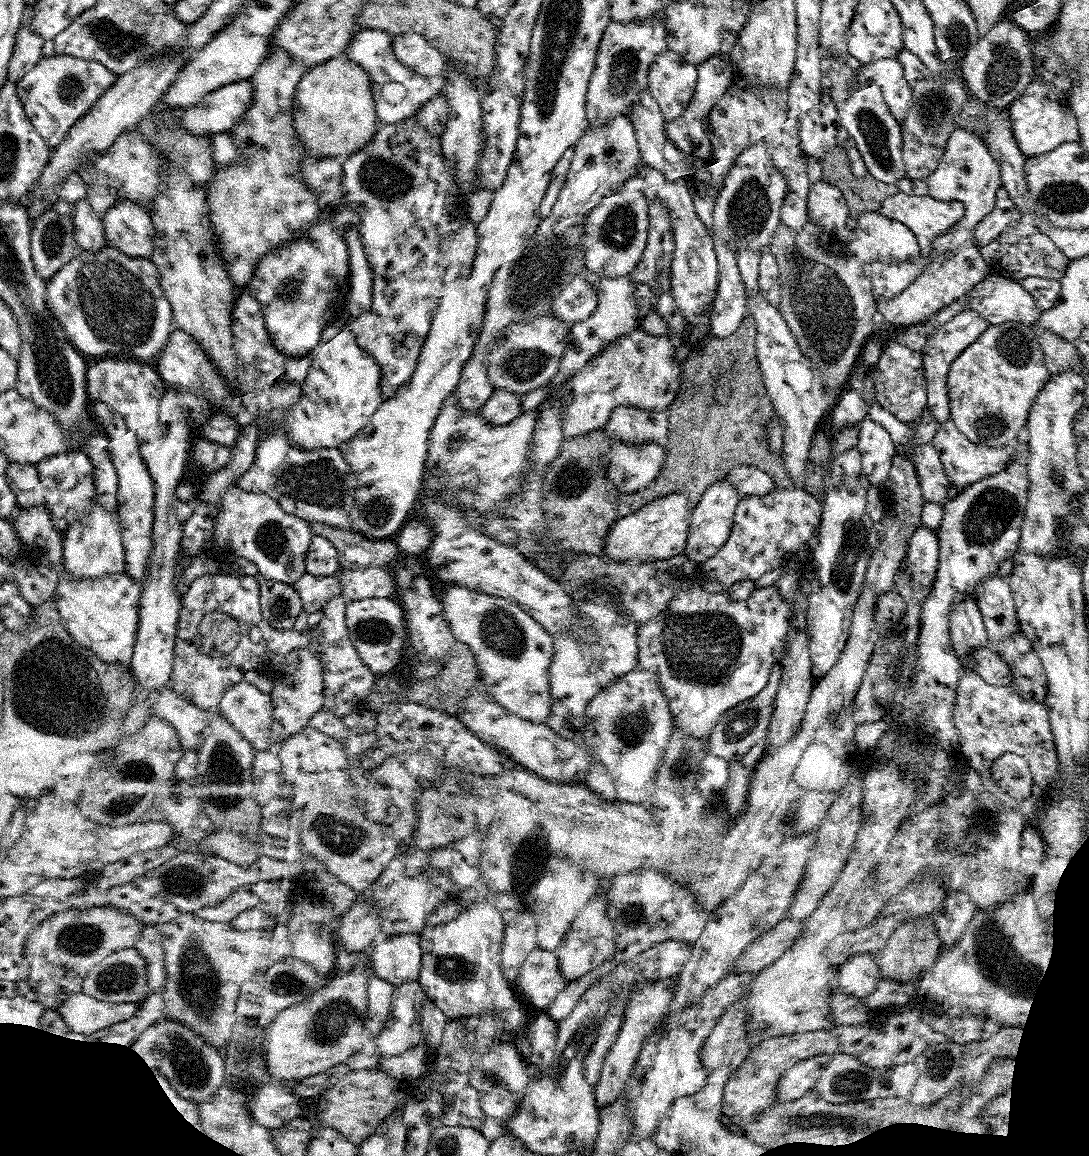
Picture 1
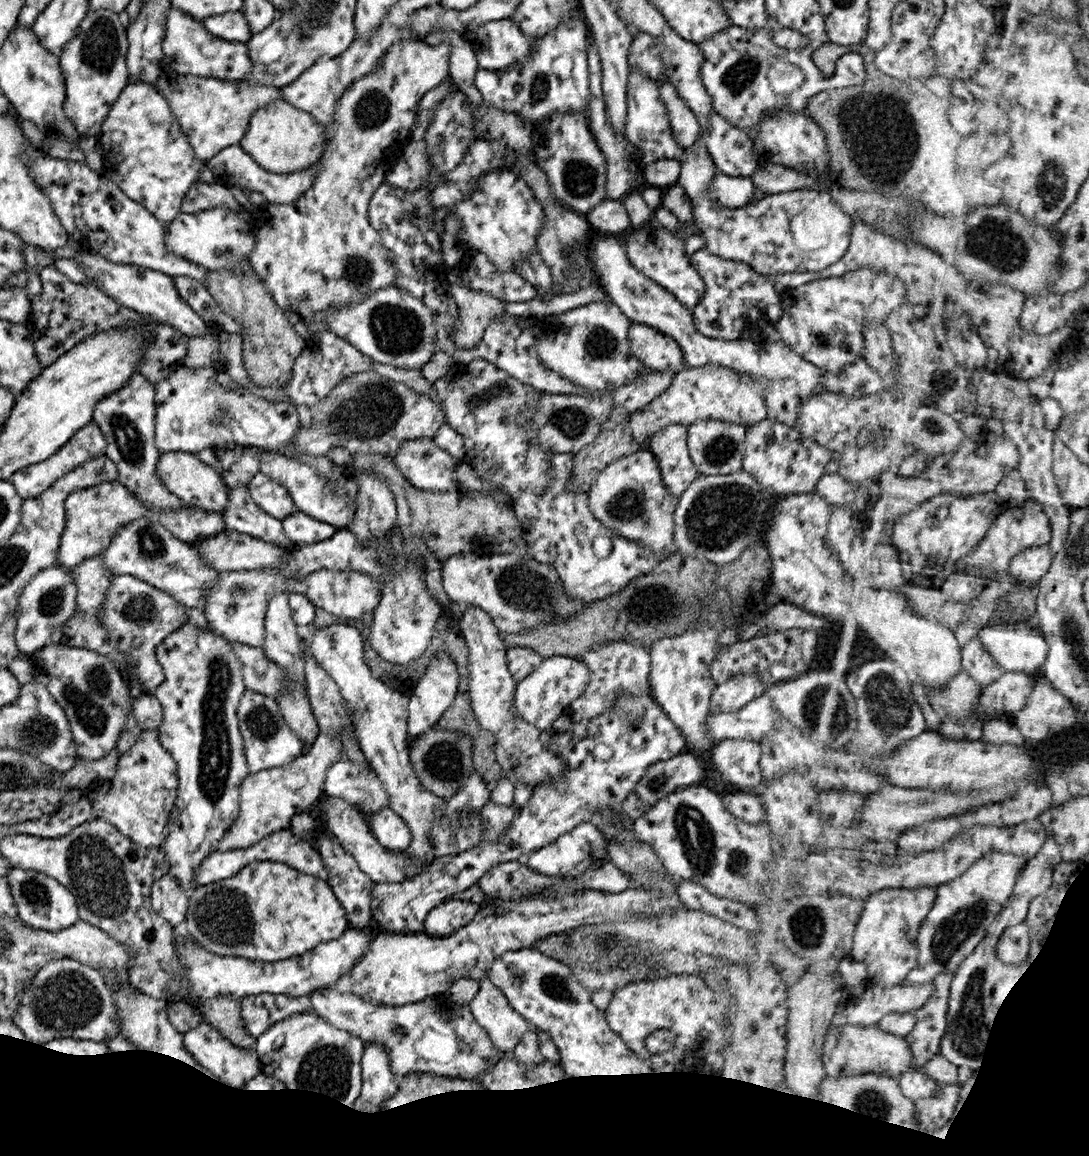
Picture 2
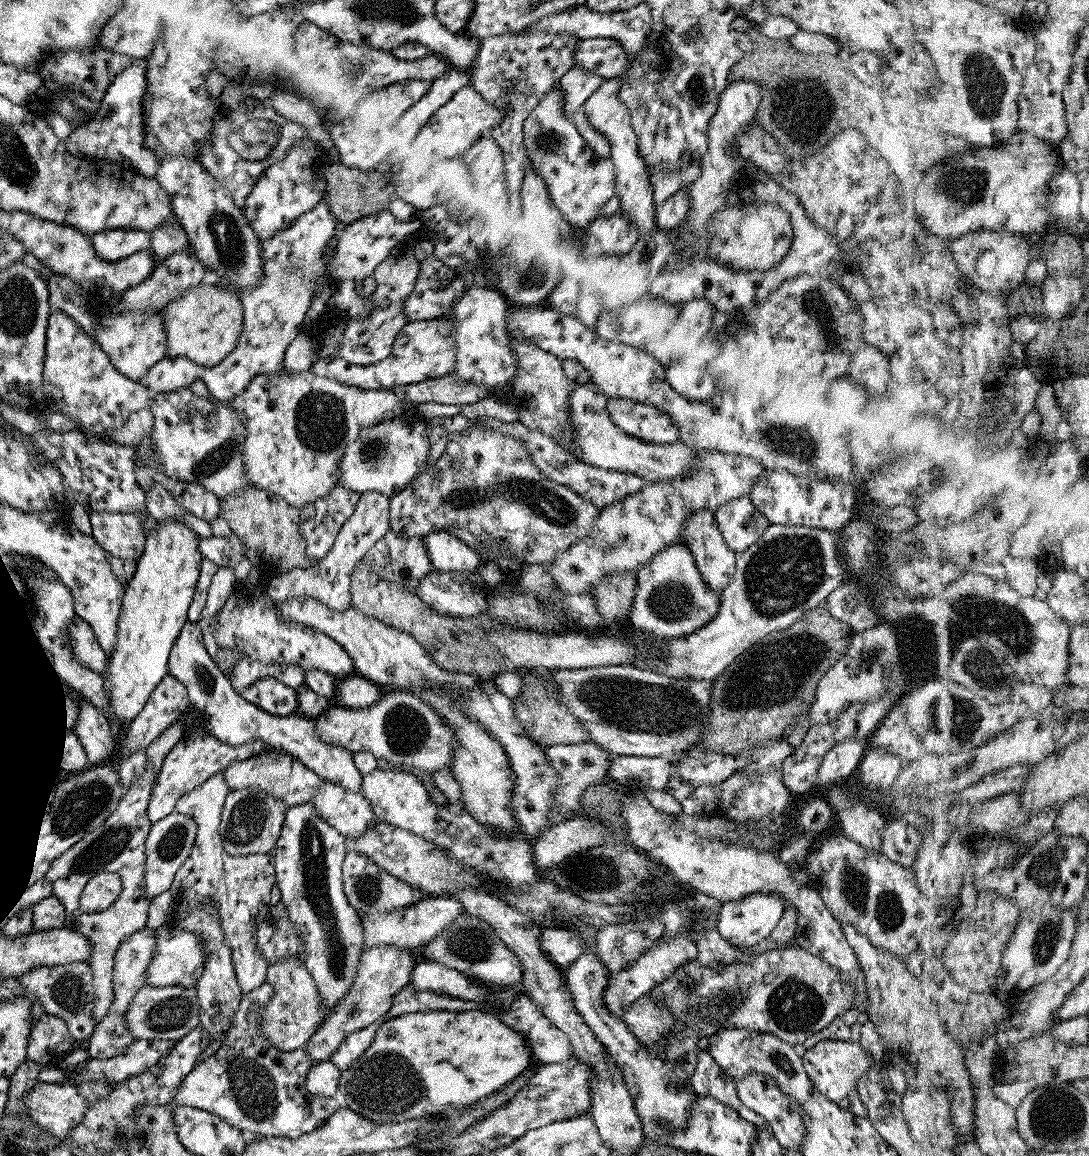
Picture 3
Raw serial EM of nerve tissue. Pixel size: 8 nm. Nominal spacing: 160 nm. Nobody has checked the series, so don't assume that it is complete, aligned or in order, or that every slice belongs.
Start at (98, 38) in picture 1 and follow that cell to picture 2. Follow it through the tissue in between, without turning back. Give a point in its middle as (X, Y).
(319, 24)

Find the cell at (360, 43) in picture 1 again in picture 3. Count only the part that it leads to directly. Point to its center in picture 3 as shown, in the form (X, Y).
(273, 310)

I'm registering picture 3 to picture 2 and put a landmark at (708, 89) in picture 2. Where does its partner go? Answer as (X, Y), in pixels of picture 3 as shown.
(625, 112)

